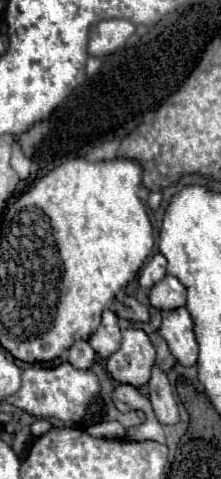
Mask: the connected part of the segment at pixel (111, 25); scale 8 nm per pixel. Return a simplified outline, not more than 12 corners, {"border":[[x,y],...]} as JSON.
{"border":[[106,19],[88,33],[88,53],[110,55],[124,47],[136,25]]}

